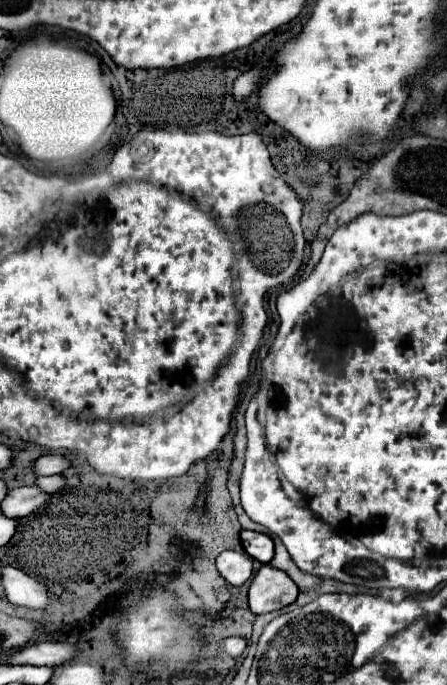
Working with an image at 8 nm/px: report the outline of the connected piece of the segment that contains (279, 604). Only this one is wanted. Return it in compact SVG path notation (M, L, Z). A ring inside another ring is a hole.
M263 565L249 587L249 607L255 615L269 613L291 605L299 595L293 579L271 565Z

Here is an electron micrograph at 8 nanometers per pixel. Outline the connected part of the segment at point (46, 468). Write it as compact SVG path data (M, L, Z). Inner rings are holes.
M57 453L41 455L33 461L33 473L35 475L59 475L69 467L69 459Z

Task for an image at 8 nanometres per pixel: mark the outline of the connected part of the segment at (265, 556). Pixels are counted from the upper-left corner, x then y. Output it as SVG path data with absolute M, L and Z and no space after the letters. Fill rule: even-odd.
M241 531L241 541L245 551L253 559L261 563L269 563L273 559L273 541L269 535L257 533L257 531Z

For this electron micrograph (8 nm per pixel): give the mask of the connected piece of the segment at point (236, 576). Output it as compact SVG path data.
M223 551L217 557L217 569L221 573L221 577L239 587L243 585L251 573L253 573L253 559L247 553L237 553L237 551Z

